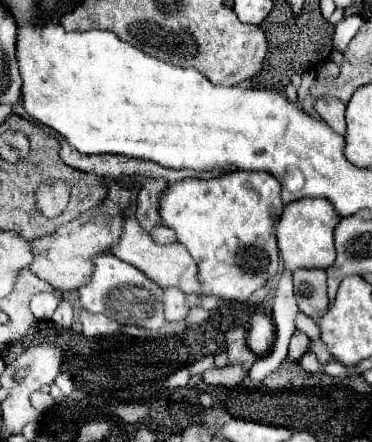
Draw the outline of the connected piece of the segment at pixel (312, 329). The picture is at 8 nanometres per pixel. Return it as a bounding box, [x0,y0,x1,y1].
[295,313,319,339]

